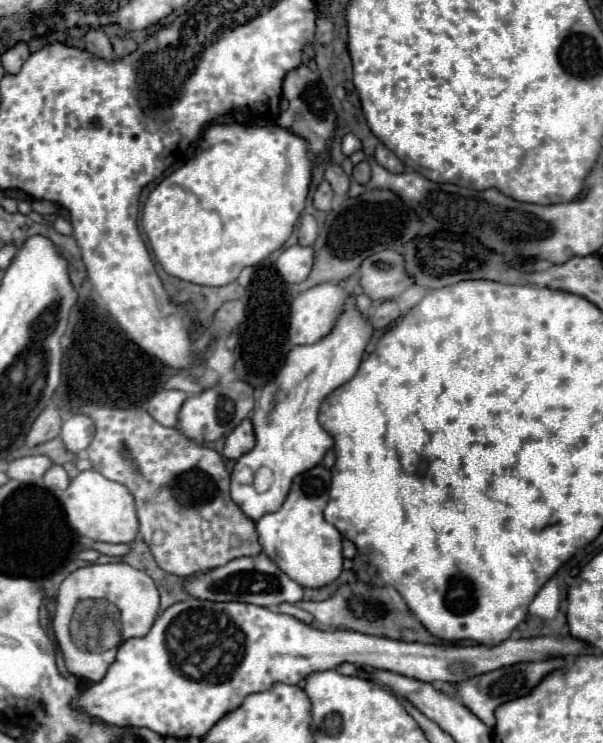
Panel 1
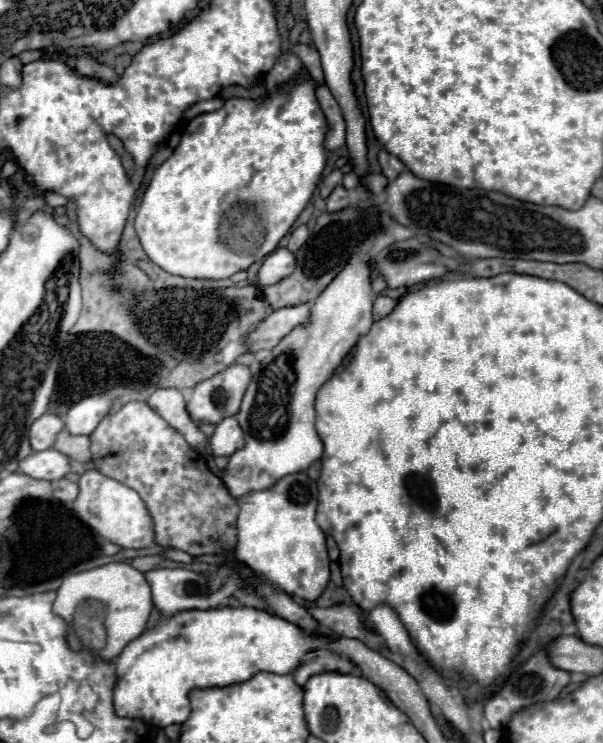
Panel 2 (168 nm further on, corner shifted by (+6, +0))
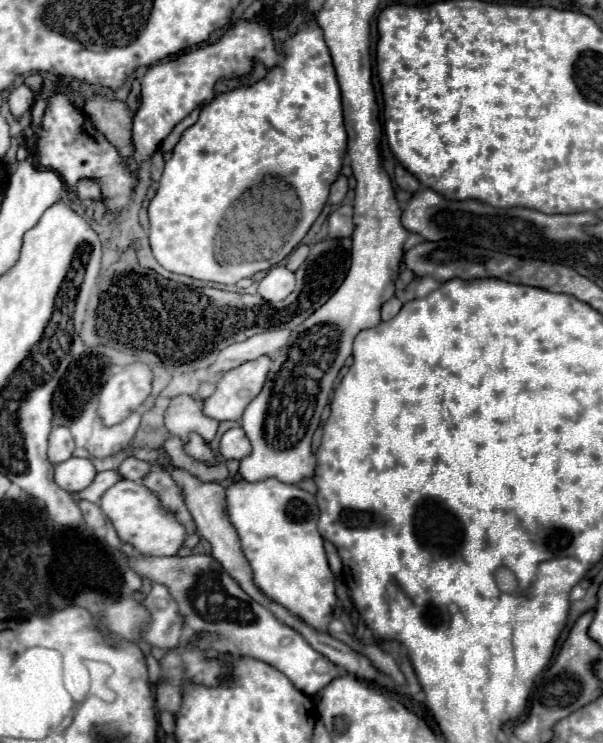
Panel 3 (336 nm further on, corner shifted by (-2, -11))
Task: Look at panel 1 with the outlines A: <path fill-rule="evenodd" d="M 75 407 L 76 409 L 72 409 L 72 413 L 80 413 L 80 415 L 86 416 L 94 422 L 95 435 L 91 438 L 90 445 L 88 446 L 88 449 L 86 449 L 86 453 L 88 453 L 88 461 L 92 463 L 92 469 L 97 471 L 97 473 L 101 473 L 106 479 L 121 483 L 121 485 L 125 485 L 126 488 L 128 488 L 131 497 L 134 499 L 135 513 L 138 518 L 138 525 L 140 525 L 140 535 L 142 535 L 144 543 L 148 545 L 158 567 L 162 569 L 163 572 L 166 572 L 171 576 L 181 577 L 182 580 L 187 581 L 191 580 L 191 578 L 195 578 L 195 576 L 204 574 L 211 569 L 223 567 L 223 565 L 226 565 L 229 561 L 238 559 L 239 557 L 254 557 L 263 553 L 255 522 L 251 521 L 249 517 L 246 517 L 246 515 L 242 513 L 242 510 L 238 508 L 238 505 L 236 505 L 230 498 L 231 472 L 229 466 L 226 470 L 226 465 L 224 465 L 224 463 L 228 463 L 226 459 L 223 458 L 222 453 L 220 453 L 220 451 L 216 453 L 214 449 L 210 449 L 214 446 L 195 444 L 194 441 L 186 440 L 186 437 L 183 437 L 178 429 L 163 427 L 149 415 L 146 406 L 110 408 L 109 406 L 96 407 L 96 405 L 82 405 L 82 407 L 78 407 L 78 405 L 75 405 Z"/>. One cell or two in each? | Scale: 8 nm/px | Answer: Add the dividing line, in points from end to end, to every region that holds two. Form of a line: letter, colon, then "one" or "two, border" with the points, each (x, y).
A: one

